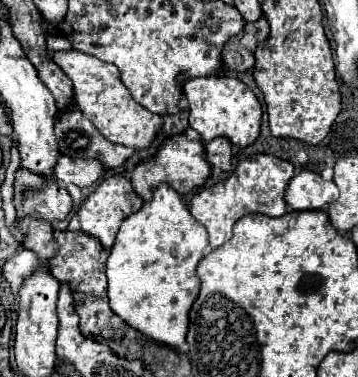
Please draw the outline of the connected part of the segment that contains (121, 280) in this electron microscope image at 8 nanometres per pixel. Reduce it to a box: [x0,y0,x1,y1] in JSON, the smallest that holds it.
[107,183,209,353]

